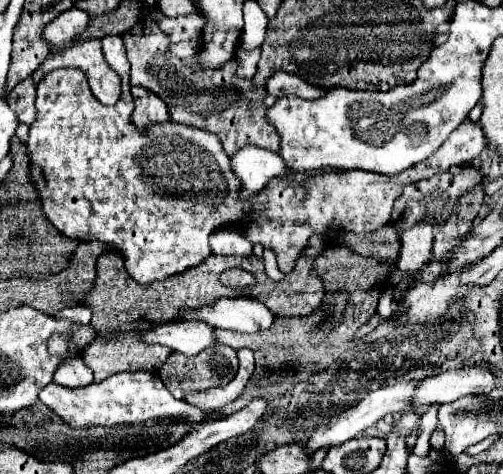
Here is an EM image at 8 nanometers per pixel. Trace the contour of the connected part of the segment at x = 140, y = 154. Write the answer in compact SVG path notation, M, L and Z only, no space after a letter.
M112 35L112 37L104 37L102 39L102 51L104 51L104 59L106 63L120 75L122 79L122 93L120 93L120 99L116 105L108 107L108 105L102 105L90 91L88 87L88 81L86 81L86 75L84 71L80 69L72 69L72 67L62 67L62 69L56 69L52 73L48 73L46 77L42 77L42 81L38 83L38 95L36 95L36 109L38 109L38 119L36 123L30 125L30 139L28 139L28 155L30 155L30 181L34 183L40 199L42 199L42 209L48 217L48 221L60 231L64 233L66 237L72 237L76 241L102 241L114 249L118 249L122 255L124 255L124 267L126 271L142 285L148 285L152 281L164 281L176 273L182 273L184 269L190 269L198 263L202 263L208 255L210 255L210 245L208 245L208 235L218 229L220 225L228 225L228 223L244 223L246 225L246 233L250 237L252 243L262 243L264 247L270 247L274 253L276 253L276 259L278 259L278 267L282 273L290 273L296 259L300 257L302 249L306 247L308 239L312 235L326 235L328 233L328 245L334 243L334 237L338 235L338 231L342 229L348 229L348 231L354 231L354 233L372 233L376 229L380 229L382 225L386 225L390 221L390 215L392 215L392 203L402 195L402 189L408 185L408 183L416 183L420 179L428 179L432 175L438 175L438 173L444 173L448 171L452 165L464 165L464 163L470 163L474 161L482 149L486 147L486 137L484 137L484 131L480 125L476 123L470 123L470 121L464 121L458 129L452 131L452 135L440 145L440 149L428 157L428 161L420 161L416 165L412 165L412 169L406 169L404 173L398 173L398 175L392 175L392 177L384 177L380 173L368 173L368 171L362 171L362 169L350 169L346 173L328 173L328 175L316 175L316 177L310 177L308 181L302 181L302 183L294 183L294 181L288 181L286 177L276 177L270 181L268 187L264 187L264 191L256 197L252 197L252 201L242 201L238 197L238 191L240 191L240 181L238 177L230 171L230 159L228 155L224 153L222 149L222 143L220 139L214 135L214 133L208 133L208 131L202 131L202 129L196 129L196 127L186 127L186 125L178 125L174 121L170 123L158 123L158 125L152 125L146 133L140 133L132 121L130 121L130 115L132 115L132 109L134 109L134 101L132 101L132 95L130 95L130 65L128 65L128 59L126 59L126 53L124 53L124 37L122 35Z

